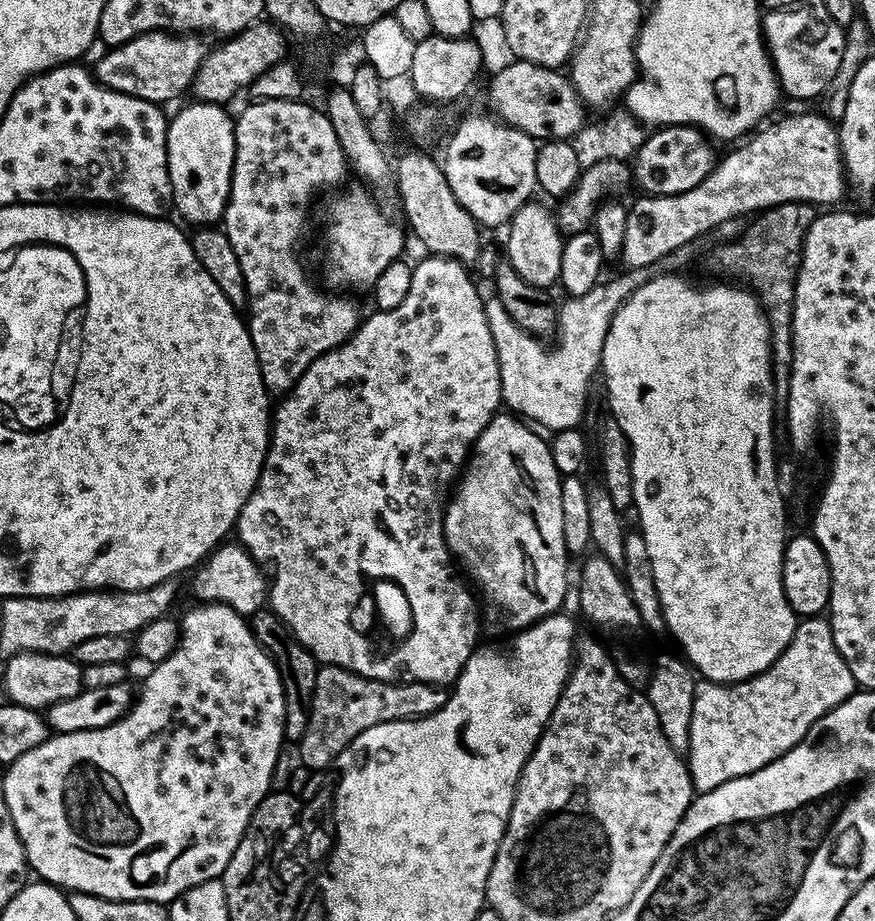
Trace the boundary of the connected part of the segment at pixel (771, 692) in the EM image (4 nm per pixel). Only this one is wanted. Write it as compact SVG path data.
M810 616L797 623L790 642L784 652L772 665L748 680L738 680L735 684L717 684L715 680L701 679L694 690L694 710L690 714L690 734L686 763L697 793L709 792L722 782L754 774L782 754L786 754L804 737L830 710L834 710L852 693L857 691L857 682L850 667L842 658L834 642L834 634L827 619Z

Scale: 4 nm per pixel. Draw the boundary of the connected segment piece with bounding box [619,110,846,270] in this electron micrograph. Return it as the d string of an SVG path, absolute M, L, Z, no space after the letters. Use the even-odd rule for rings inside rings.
M805 110L797 116L784 114L777 124L772 124L769 128L761 127L739 145L741 148L737 152L730 153L725 160L723 157L711 174L702 178L698 186L694 186L694 190L669 196L641 195L639 197L641 200L634 201L628 208L626 238L622 242L619 255L619 259L624 260L623 267L631 270L645 268L650 264L656 265L662 257L678 250L683 244L688 244L691 240L700 240L711 228L716 228L727 220L736 220L747 212L759 214L764 209L776 208L779 204L801 202L807 202L813 206L839 205L836 203L843 198L844 188L846 192L844 163L840 161L840 134L833 121L819 111L816 112Z

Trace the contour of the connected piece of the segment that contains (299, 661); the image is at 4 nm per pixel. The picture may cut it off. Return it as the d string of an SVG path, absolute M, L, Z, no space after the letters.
M271 610L256 612L251 616L250 623L254 638L263 646L268 657L276 663L276 668L280 671L280 681L284 691L285 737L289 741L299 742L306 730L306 722L310 714L318 662L310 654L310 650L306 650L306 646L302 646L302 642L298 642L296 635L288 629L286 622L282 622L282 618L278 618L276 612Z

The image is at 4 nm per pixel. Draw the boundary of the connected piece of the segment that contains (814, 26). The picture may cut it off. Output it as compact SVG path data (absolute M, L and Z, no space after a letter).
M793 6L787 10L772 10L763 17L762 31L768 55L772 57L772 67L776 69L776 78L780 81L781 89L789 97L811 102L827 89L830 78L838 74L838 62L842 62L845 29L840 28L819 11L811 12L808 8Z

